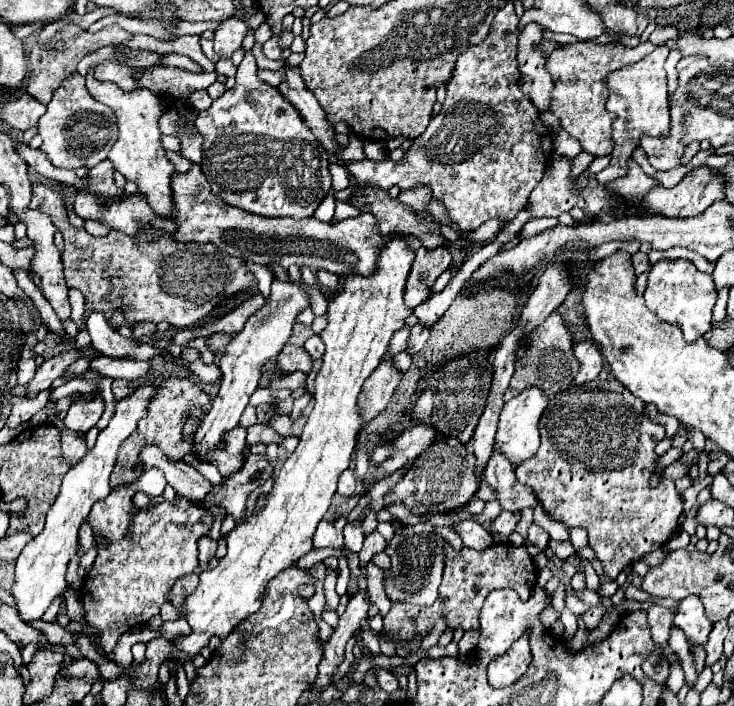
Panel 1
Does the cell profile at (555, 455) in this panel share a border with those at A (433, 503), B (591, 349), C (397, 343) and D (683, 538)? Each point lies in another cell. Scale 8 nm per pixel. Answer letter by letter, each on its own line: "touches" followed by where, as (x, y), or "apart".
A: apart
B: touches (584, 382)
C: apart
D: touches (670, 538)

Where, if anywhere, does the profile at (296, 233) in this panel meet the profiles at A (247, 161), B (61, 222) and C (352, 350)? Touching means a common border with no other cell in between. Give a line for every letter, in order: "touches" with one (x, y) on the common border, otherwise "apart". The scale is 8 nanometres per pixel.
A: touches (242, 208)
B: touches (207, 243)
C: touches (377, 265)

